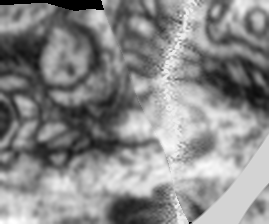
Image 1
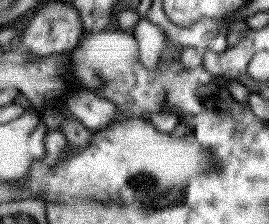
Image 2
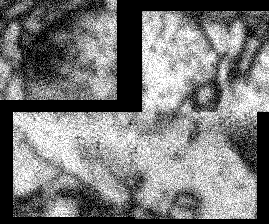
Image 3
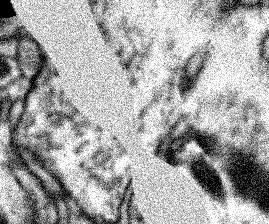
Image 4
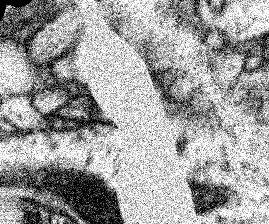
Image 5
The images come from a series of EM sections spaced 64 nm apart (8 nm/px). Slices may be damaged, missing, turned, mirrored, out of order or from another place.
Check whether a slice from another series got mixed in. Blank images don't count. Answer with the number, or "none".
none

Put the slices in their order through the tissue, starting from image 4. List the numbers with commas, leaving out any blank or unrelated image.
4, 3, 2, 1, 5

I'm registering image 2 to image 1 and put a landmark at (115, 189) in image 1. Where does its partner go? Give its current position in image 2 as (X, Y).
(84, 175)

